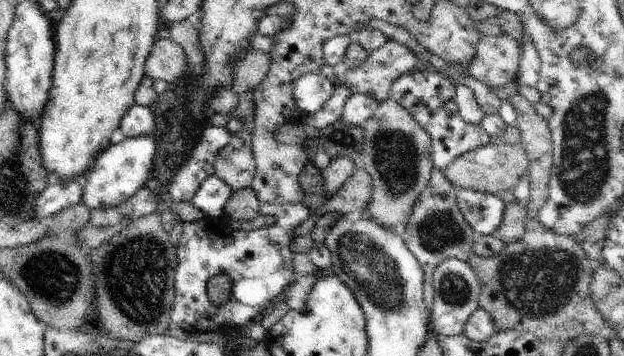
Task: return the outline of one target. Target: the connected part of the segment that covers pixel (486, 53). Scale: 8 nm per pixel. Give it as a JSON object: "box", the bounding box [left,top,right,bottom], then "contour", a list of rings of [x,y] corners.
{"box":[461,35,522,87],"contour":[[[511,35],[482,37],[469,67],[461,68],[463,77],[473,77],[482,83],[503,87],[517,80],[522,48]]]}

